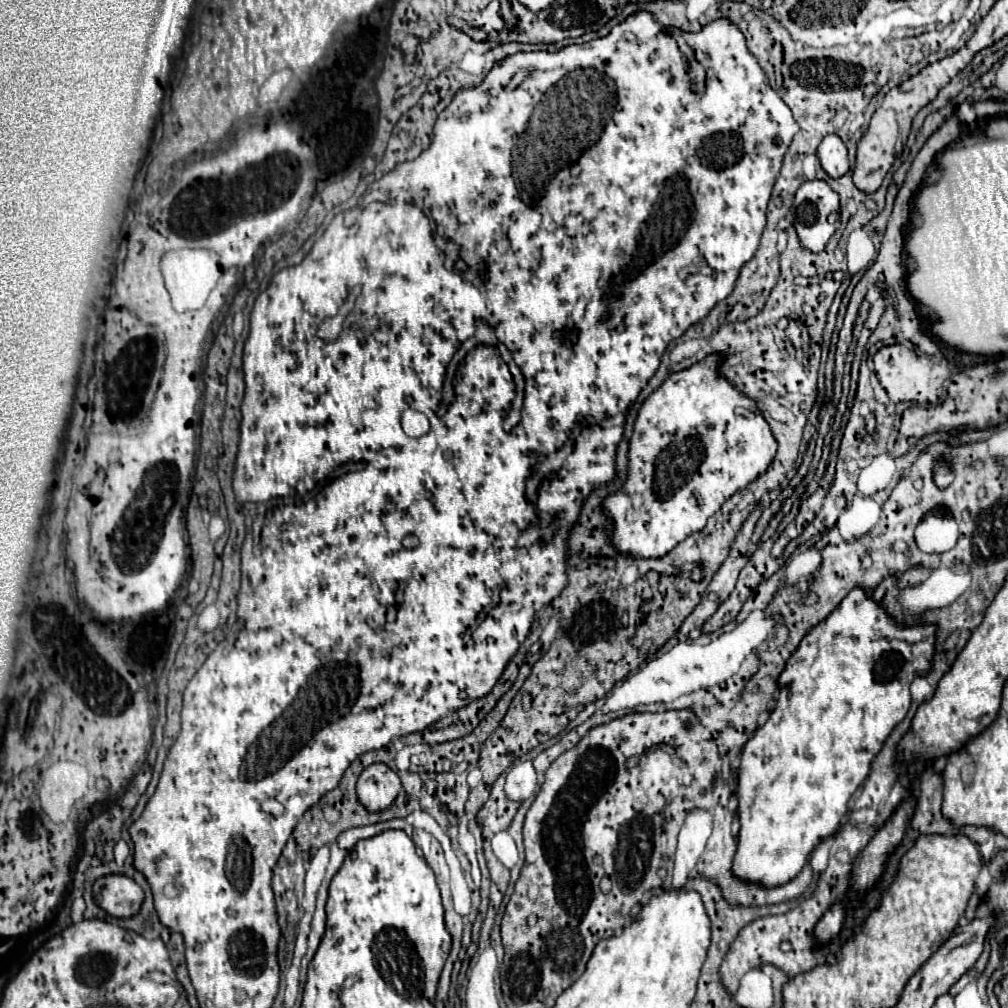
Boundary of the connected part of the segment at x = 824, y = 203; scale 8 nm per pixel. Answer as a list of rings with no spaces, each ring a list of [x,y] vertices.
[[[811,180],[799,186],[793,202],[793,226],[803,248],[815,254],[823,252],[839,226],[839,222],[829,222],[829,214],[833,212],[839,212],[839,196],[827,186],[827,182]]]

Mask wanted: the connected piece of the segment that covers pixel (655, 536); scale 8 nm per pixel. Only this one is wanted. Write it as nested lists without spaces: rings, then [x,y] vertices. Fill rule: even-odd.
[[[709,356],[687,370],[671,374],[641,406],[629,440],[629,474],[617,492],[601,502],[611,520],[609,542],[621,556],[663,558],[689,534],[699,532],[707,518],[737,490],[753,482],[771,464],[777,442],[765,418],[755,410],[751,398],[737,392],[725,378],[719,378],[719,356]]]

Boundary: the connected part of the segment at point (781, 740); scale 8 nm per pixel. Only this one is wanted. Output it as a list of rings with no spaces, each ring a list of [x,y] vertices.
[[[855,586],[825,620],[821,620],[817,626],[813,626],[805,634],[799,648],[787,660],[787,666],[785,666],[785,670],[781,672],[781,676],[777,680],[779,698],[777,698],[775,710],[771,712],[765,726],[757,728],[757,732],[745,744],[743,754],[741,754],[741,766],[739,766],[739,774],[737,774],[737,780],[739,780],[739,784],[737,784],[737,798],[739,798],[737,812],[739,812],[741,830],[739,830],[737,854],[735,854],[735,860],[733,860],[735,876],[741,876],[743,880],[757,880],[757,884],[769,884],[769,886],[785,884],[785,882],[793,880],[801,872],[803,864],[807,862],[807,856],[817,846],[817,840],[821,840],[821,836],[829,836],[829,832],[837,832],[841,818],[849,810],[849,800],[851,800],[853,792],[863,786],[863,782],[869,776],[871,762],[881,752],[887,736],[905,718],[905,714],[907,714],[907,710],[911,706],[911,694],[909,694],[911,680],[915,678],[915,674],[919,674],[919,676],[929,674],[929,670],[933,666],[933,656],[935,656],[935,640],[937,640],[937,626],[935,624],[903,626],[893,616],[889,616],[885,612],[885,608],[865,588],[859,588],[859,586]]]

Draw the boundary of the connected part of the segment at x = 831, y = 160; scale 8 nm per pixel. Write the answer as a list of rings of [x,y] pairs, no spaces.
[[[835,134],[823,138],[823,142],[817,148],[817,156],[821,160],[821,168],[827,172],[829,178],[841,178],[849,170],[847,148]]]

